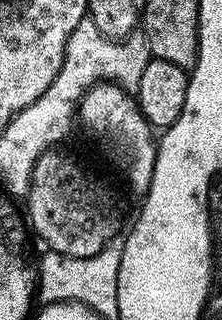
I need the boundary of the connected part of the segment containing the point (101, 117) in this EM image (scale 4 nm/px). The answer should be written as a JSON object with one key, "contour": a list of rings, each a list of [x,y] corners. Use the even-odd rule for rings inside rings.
{"contour":[[[94,84],[78,103],[76,120],[80,128],[82,124],[83,130],[118,163],[118,168],[126,175],[127,182],[139,194],[150,191],[158,146],[155,133],[148,121],[142,117],[137,101],[131,93],[118,84]]]}

